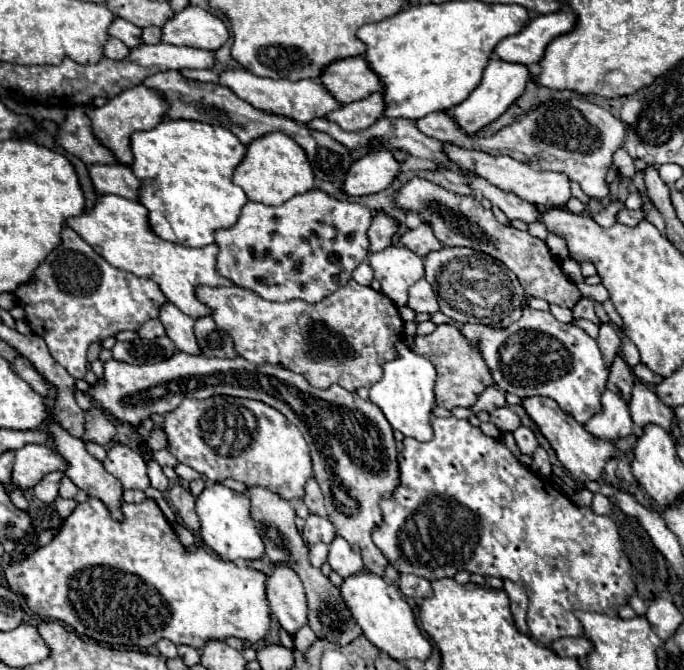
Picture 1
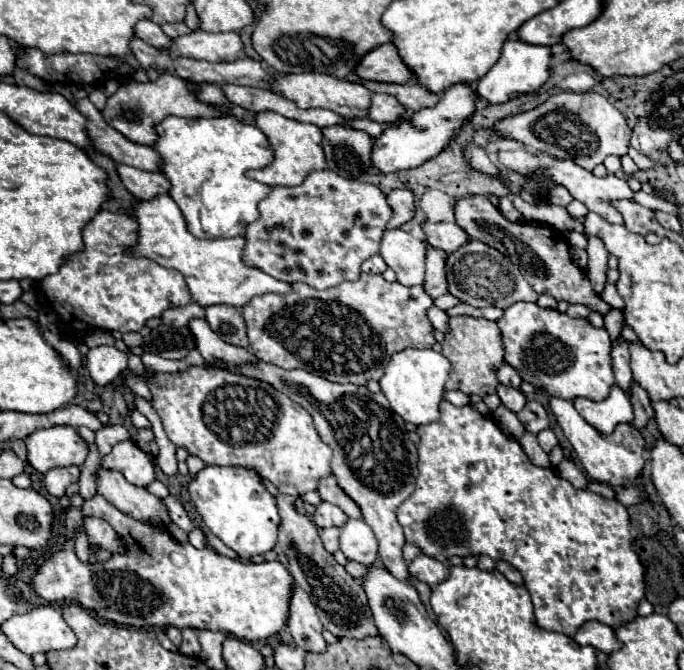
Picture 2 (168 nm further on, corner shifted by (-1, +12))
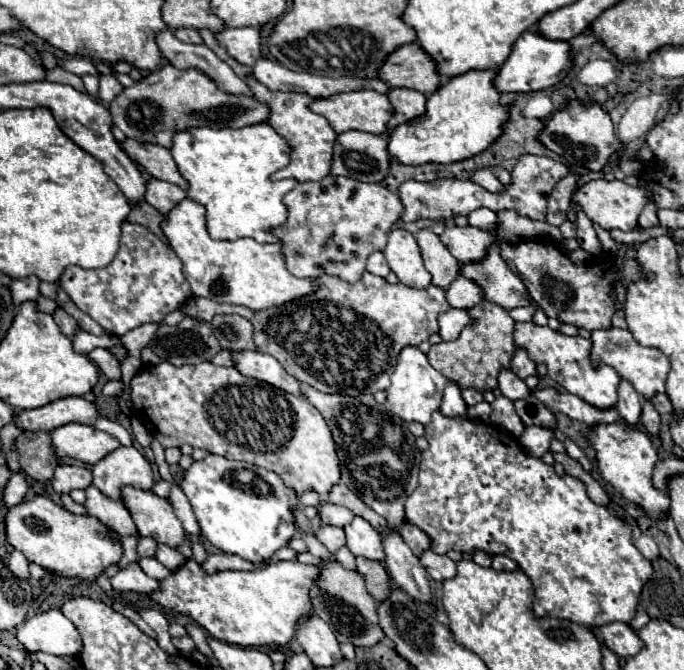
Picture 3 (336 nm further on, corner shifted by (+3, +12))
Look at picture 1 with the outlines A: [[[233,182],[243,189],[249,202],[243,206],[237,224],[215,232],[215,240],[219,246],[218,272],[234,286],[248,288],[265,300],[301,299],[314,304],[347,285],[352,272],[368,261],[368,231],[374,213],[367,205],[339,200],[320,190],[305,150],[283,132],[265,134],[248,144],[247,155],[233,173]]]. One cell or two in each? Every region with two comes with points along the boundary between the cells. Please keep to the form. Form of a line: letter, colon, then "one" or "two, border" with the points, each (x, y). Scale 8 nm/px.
A: two, border (315, 185), (276, 205), (249, 201)

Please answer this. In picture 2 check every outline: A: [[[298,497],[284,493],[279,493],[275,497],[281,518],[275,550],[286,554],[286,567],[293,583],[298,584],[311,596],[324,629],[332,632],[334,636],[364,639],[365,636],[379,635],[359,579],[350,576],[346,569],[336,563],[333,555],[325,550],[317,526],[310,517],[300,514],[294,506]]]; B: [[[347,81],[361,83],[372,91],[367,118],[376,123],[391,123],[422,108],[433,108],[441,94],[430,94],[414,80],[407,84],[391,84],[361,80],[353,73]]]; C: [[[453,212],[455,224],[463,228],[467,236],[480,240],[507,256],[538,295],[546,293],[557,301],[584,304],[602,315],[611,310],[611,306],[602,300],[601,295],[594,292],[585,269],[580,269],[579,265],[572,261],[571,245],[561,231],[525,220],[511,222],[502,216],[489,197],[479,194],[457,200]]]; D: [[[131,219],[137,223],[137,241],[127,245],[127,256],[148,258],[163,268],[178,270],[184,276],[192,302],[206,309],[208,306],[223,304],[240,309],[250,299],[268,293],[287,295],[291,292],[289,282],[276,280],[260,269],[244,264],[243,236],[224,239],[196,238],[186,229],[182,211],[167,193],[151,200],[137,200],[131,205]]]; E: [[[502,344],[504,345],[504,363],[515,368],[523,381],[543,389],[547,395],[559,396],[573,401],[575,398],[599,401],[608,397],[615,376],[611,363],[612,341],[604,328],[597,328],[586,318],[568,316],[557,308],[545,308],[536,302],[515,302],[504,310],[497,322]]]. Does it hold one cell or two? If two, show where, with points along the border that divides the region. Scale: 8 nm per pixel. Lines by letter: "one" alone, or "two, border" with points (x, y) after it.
A: one
B: two, border (373, 92), (390, 93), (406, 109), (407, 113)
C: one
D: one
E: one

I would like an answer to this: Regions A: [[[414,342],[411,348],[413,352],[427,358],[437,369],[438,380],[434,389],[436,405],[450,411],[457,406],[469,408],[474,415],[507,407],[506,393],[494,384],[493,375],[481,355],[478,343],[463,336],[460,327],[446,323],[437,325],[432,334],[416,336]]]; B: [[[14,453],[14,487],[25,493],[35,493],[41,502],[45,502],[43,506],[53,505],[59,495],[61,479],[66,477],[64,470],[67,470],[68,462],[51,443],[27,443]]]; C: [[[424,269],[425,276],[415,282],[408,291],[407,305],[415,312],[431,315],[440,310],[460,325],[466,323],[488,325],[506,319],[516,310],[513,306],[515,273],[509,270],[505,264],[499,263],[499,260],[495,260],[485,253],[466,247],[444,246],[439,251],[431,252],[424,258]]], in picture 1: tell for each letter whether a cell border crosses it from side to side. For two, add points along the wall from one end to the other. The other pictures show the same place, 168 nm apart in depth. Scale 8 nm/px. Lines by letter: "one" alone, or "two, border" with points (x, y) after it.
A: two, border (493, 383), (476, 399), (471, 409)
B: two, border (63, 471), (55, 470), (47, 473), (31, 490)
C: two, border (424, 277), (433, 288), (440, 309)

